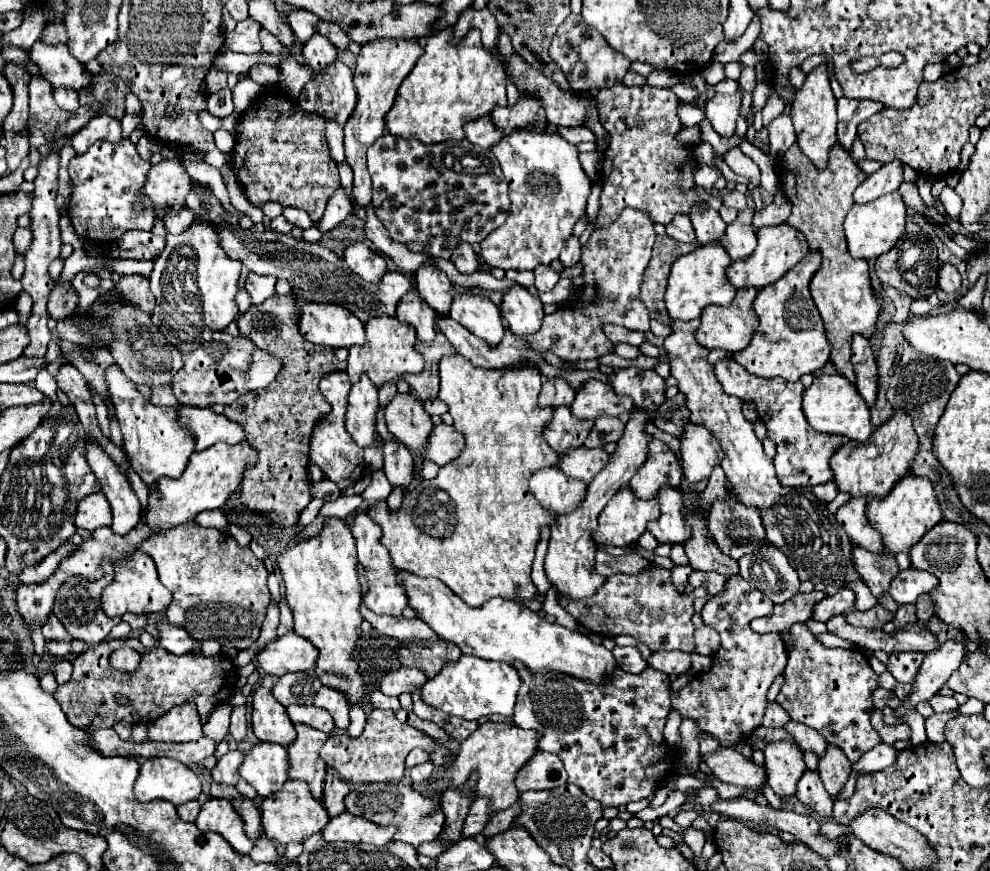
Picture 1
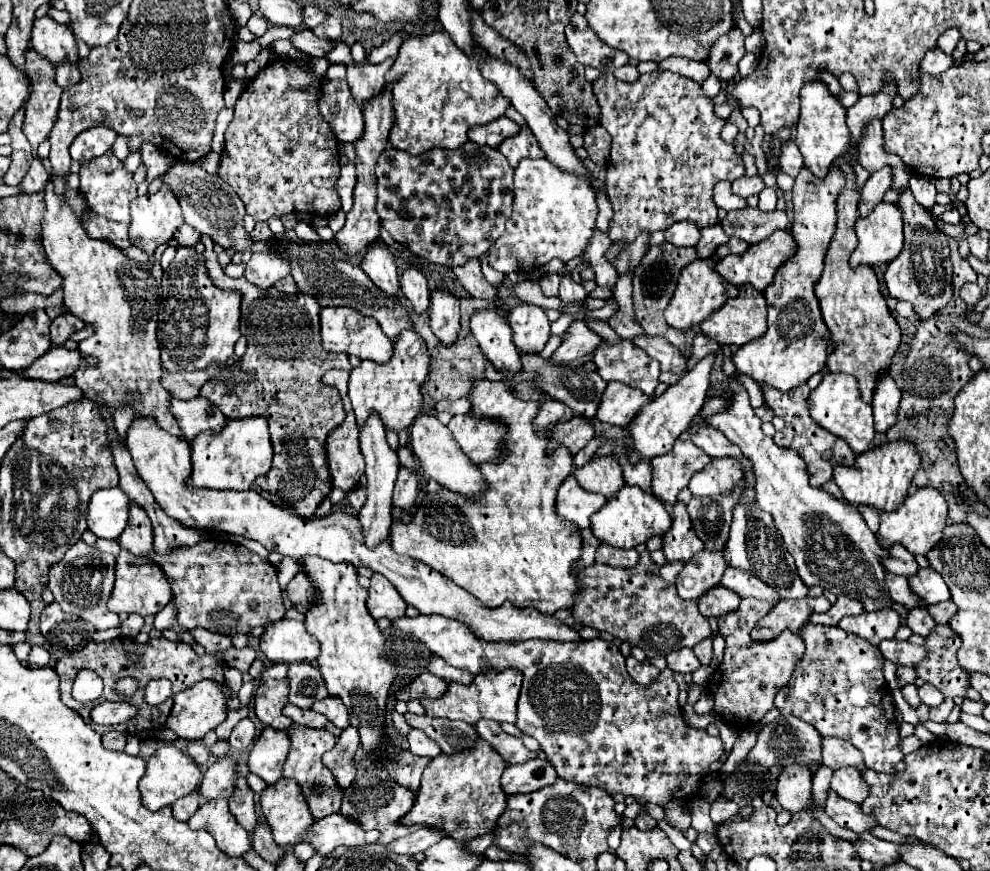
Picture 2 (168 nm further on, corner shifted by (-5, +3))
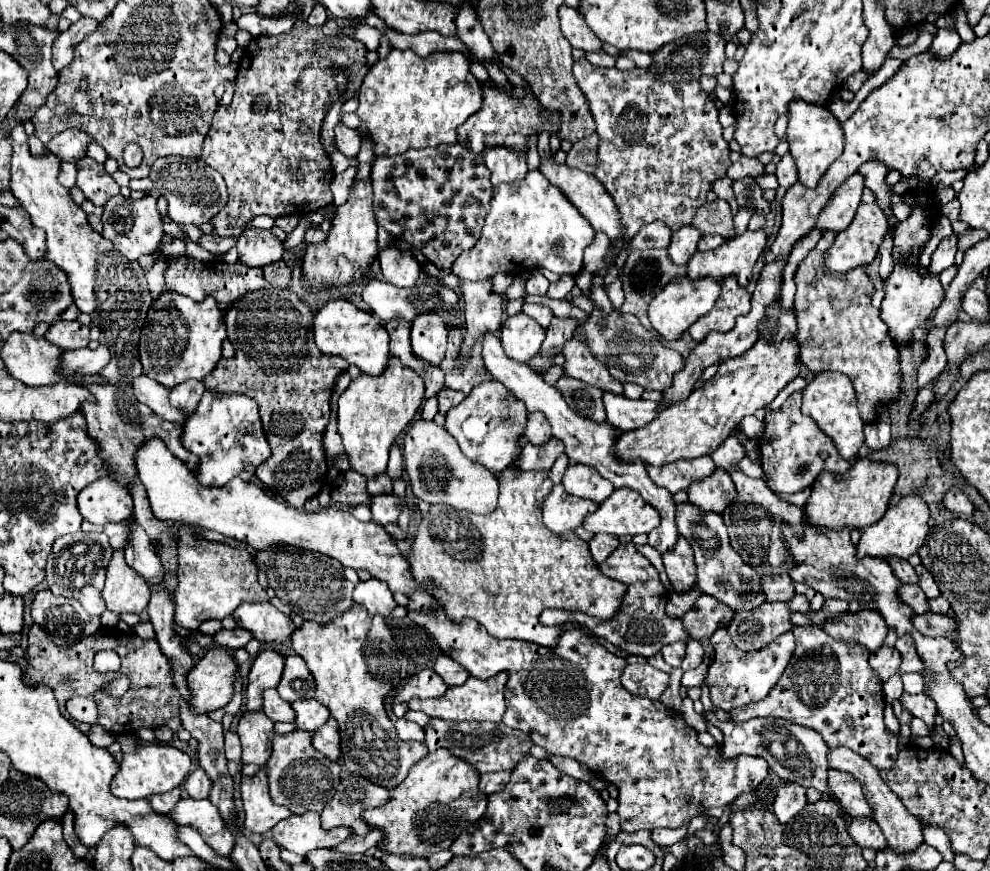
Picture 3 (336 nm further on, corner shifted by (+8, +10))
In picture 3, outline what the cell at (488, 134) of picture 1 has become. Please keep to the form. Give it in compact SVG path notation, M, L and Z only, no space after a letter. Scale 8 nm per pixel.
M492 79L482 81L482 107L462 127L456 129L458 143L474 153L482 153L488 147L510 147L512 151L528 153L528 137L538 137L542 131L550 135L560 131L560 117L554 111L546 111L532 91L512 85L512 91L500 89Z

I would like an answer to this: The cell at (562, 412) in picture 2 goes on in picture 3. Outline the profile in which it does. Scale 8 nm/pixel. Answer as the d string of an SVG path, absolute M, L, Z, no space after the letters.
M530 413L528 415L528 425L526 425L524 437L526 437L526 441L530 441L536 447L544 445L552 437L550 423L542 417L542 413Z

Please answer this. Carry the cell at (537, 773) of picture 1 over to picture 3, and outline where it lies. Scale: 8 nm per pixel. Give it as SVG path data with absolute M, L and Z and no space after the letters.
M484 773L480 775L480 789L486 795L498 793L508 785L508 781L510 781L510 773Z

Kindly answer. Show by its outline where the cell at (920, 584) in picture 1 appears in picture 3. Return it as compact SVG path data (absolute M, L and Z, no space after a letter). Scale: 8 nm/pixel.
M918 565L918 567L916 567L916 573L918 573L918 577L920 577L920 587L922 587L922 591L926 593L926 597L928 597L928 599L938 597L938 595L940 595L940 591L938 591L938 585L934 583L932 575L930 575L922 565Z

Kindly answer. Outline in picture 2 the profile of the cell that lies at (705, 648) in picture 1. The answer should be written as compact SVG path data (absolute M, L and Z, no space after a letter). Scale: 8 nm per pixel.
M705 638L705 640L697 642L697 644L693 646L693 652L697 654L699 662L701 662L703 666L707 666L707 664L711 662L711 658L713 658L713 640L711 640L711 638Z

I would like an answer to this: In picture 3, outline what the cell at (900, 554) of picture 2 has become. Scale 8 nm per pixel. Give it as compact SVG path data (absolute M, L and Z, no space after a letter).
M888 561L900 583L918 583L918 575L908 561Z

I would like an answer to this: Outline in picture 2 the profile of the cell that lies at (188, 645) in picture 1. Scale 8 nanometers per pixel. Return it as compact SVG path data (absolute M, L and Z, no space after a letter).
M193 628L189 632L191 632L195 644L203 646L207 654L221 654L227 648L231 648L231 638L227 638L223 634L213 634L213 632L205 630L205 628Z

